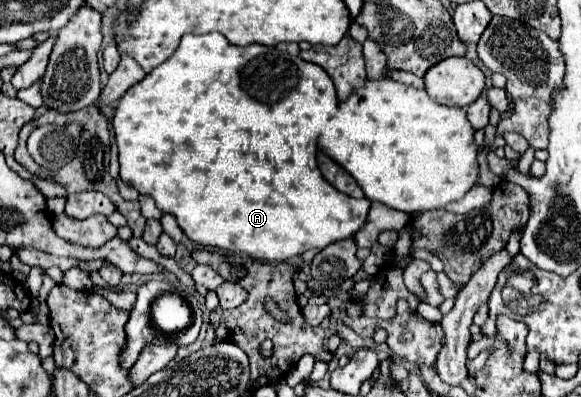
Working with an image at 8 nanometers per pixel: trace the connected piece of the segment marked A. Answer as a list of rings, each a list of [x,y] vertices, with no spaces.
[[[210,32],[204,36],[198,34],[184,34],[178,50],[158,68],[154,68],[142,82],[132,86],[120,100],[116,114],[114,114],[114,134],[118,140],[118,154],[120,154],[120,176],[136,186],[140,194],[150,194],[156,200],[156,206],[162,212],[174,214],[184,234],[202,244],[202,246],[216,246],[224,250],[234,252],[246,252],[256,260],[266,262],[286,262],[294,256],[300,256],[306,250],[312,248],[326,248],[328,244],[354,238],[360,228],[368,222],[370,212],[370,200],[366,198],[350,198],[348,194],[342,194],[332,184],[328,184],[318,168],[316,152],[318,152],[318,136],[324,128],[324,124],[332,118],[334,110],[338,108],[338,96],[336,88],[324,72],[324,68],[316,64],[308,64],[306,60],[300,60],[300,56],[290,56],[288,52],[280,52],[278,48],[262,46],[262,44],[248,44],[248,46],[236,46],[226,40],[220,32]]]

